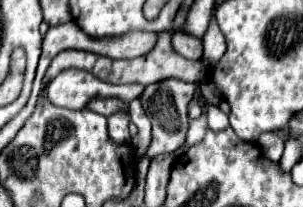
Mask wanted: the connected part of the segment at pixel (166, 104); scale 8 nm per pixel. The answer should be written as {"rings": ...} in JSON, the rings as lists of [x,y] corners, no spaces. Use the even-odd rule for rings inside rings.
{"rings":[[[168,78],[164,82],[154,82],[144,88],[140,94],[142,108],[152,122],[152,144],[148,148],[148,156],[156,156],[160,152],[176,152],[186,142],[188,132],[188,102],[194,96],[194,84],[182,82],[176,78]]]}

